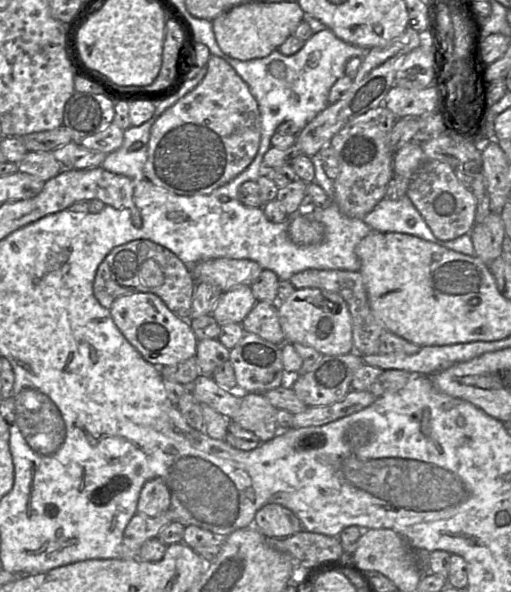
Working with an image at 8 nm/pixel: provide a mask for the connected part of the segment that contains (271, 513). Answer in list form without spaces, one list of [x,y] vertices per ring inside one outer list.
[[[269,503],[255,514],[253,526],[266,537],[288,537],[303,530],[297,516],[288,508]]]

